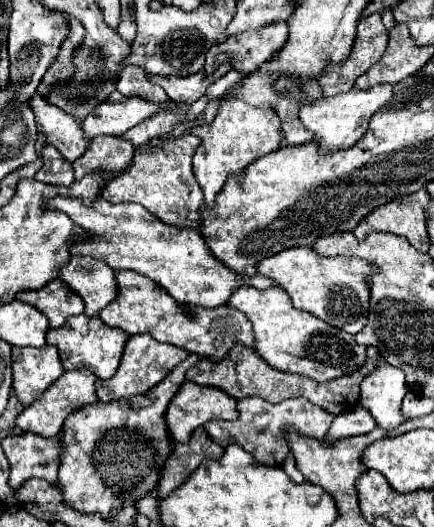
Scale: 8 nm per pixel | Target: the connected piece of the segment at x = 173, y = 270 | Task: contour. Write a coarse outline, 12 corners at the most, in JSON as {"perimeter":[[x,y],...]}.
{"perimeter":[[46,199],[86,229],[70,255],[136,271],[178,303],[220,307],[242,279],[196,229],[142,205]]}

